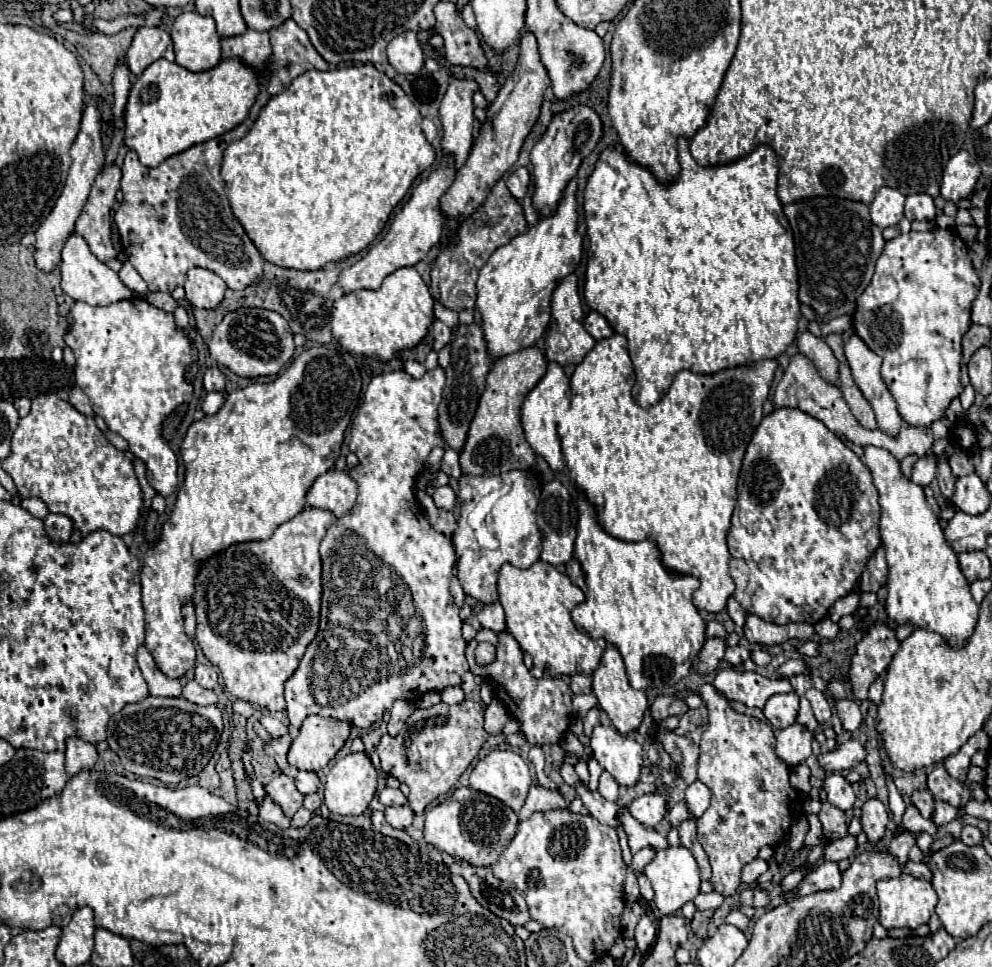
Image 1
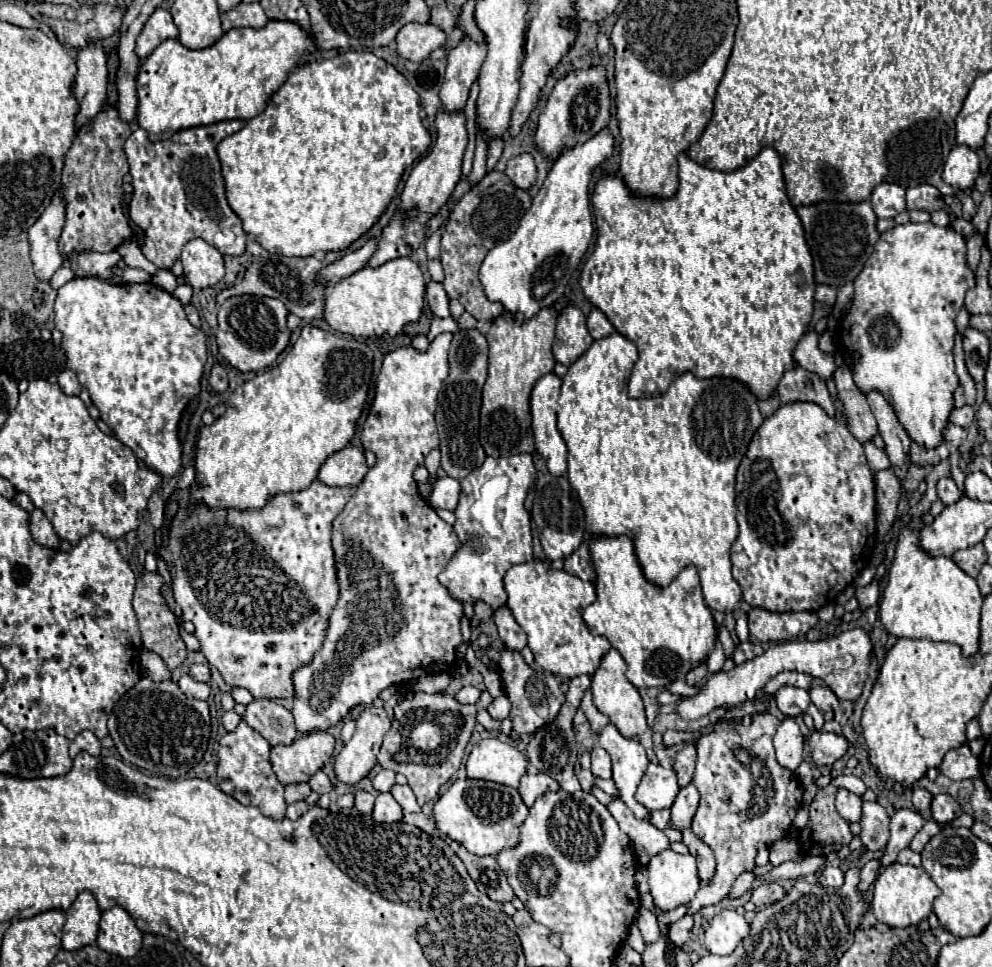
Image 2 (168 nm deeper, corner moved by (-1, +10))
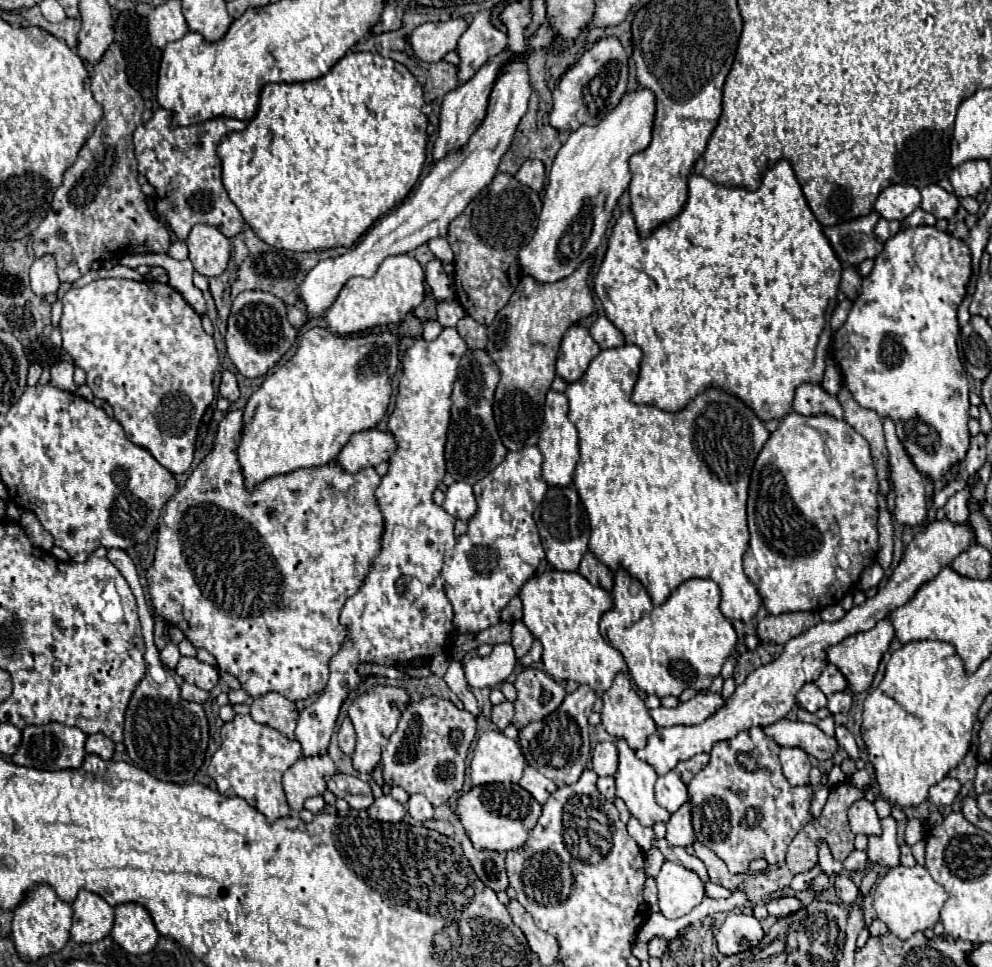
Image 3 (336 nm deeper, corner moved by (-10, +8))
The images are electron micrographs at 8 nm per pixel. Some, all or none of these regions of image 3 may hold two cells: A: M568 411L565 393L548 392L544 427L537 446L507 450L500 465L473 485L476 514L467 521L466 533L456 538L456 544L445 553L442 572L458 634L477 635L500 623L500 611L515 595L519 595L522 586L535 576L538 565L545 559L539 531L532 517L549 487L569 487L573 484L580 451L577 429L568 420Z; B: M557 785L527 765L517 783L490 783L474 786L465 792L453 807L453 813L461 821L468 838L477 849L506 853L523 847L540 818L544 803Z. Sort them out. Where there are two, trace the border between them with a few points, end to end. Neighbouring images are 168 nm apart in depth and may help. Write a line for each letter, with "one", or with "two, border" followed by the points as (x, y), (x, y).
A: two, border (537, 446), (542, 457), (541, 476), (549, 486)
B: two, border (518, 784), (531, 794), (543, 805)

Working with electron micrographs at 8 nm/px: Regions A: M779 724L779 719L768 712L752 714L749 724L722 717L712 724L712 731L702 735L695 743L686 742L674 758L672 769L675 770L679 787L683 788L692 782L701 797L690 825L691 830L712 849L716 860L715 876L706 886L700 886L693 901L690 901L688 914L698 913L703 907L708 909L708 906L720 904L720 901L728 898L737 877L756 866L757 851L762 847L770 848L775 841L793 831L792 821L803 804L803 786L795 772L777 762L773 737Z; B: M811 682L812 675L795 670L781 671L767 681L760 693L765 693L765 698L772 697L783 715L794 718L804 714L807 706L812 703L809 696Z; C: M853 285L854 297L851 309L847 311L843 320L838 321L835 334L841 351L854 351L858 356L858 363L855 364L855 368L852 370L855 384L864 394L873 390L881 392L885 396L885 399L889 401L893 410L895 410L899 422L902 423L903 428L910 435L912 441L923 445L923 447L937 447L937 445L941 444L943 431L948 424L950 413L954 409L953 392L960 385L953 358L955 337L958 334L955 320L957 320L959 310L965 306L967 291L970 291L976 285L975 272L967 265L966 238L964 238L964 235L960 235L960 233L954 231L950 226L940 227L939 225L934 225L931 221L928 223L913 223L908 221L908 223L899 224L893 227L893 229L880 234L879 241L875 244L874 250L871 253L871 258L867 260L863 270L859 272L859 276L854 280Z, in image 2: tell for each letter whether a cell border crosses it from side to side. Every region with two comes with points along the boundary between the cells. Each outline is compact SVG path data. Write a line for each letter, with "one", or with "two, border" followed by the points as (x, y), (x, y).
A: two, border (695, 743), (697, 758), (692, 781)
B: two, border (808, 690), (799, 686), (786, 685), (781, 686), (770, 696)
C: one

